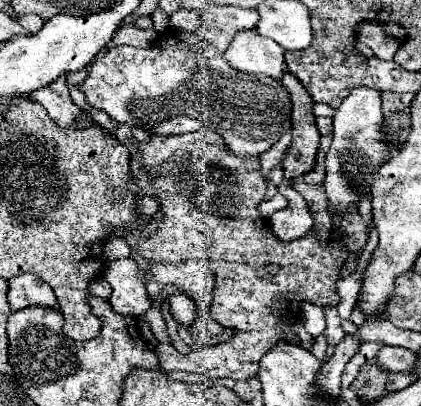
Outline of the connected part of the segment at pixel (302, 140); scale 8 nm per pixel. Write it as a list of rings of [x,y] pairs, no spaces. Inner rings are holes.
[[[284,75],[282,85],[292,97],[292,145],[284,155],[284,177],[300,177],[316,167],[316,153],[320,147],[320,133],[312,115],[312,97],[294,75]]]

